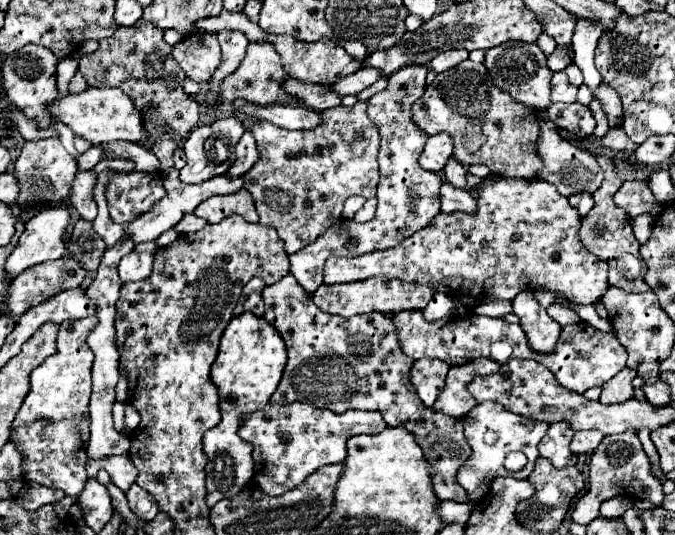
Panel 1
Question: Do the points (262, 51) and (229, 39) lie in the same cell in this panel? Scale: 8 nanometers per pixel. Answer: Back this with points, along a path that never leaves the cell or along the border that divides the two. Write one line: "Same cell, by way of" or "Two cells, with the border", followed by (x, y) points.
Two cells, with the border (212, 108), (217, 103), (217, 91), (220, 89), (221, 81), (226, 76), (233, 74), (236, 68), (240, 66), (242, 60), (246, 57), (249, 42)

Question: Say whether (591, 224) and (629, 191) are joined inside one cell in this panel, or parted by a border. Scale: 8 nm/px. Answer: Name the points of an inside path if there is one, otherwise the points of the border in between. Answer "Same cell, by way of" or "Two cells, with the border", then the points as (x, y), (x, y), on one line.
Two cells, with the border (625, 181), (620, 186), (620, 189), (617, 189), (613, 201), (631, 219)

